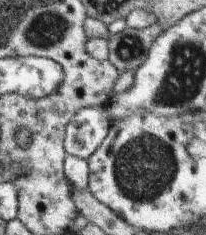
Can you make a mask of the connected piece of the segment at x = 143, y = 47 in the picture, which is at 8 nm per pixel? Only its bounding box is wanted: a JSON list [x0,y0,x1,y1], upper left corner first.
[108,22,163,73]

